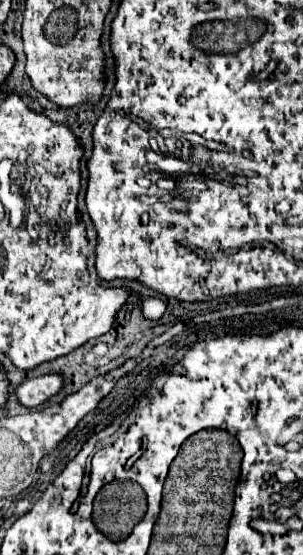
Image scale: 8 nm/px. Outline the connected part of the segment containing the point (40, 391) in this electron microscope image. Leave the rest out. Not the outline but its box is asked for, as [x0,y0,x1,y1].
[16,372,64,408]

